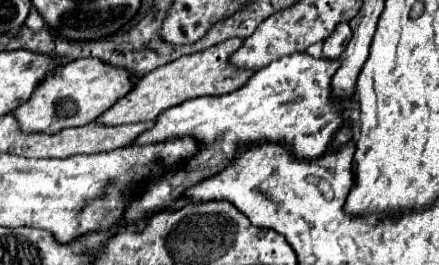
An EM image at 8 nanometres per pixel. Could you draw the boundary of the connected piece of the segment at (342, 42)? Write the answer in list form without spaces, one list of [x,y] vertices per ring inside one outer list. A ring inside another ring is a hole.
[[[339,23],[339,27],[335,27],[335,31],[331,33],[331,37],[327,37],[323,41],[323,55],[329,59],[339,59],[347,47],[351,39],[351,27],[349,23]]]

